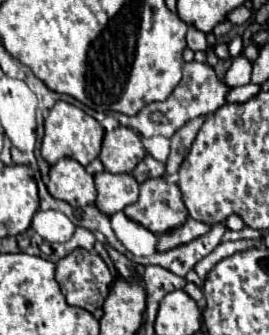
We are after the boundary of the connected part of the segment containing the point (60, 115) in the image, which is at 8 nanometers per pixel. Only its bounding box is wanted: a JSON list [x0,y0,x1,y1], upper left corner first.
[41,100,103,166]

